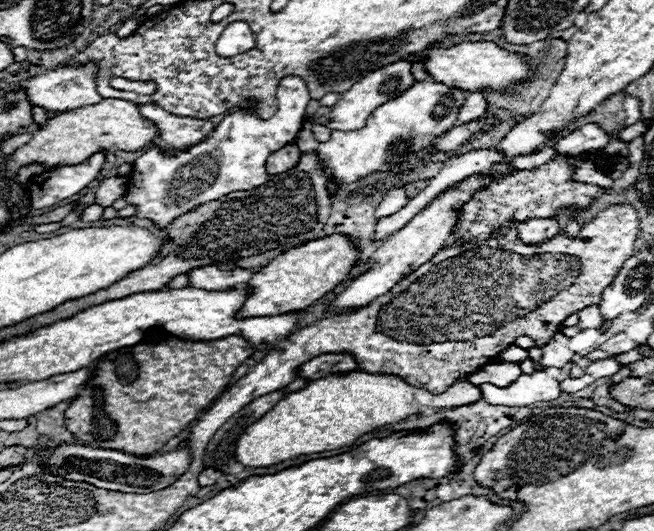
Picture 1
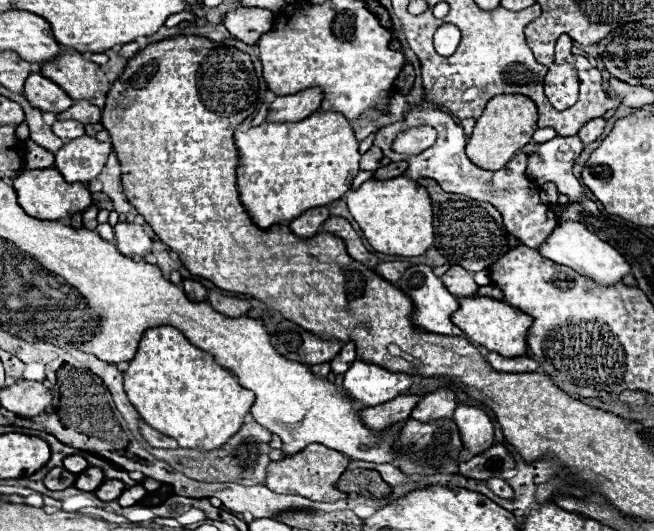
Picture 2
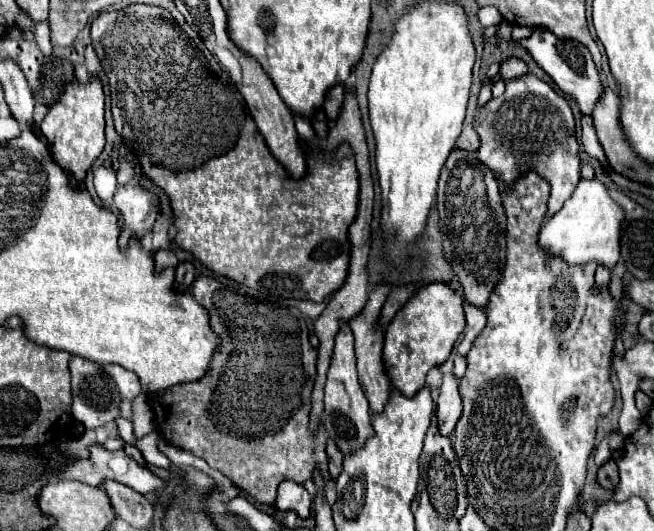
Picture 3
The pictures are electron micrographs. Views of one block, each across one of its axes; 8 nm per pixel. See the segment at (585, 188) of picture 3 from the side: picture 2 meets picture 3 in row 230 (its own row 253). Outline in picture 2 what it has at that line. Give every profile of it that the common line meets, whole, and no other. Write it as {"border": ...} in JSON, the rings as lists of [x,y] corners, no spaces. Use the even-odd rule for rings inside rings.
{"border":[[[562,220],[562,224],[556,226],[554,234],[548,236],[548,240],[544,240],[544,246],[538,248],[538,252],[544,258],[550,258],[552,262],[570,266],[572,270],[576,270],[578,274],[586,274],[592,276],[598,284],[610,286],[614,282],[620,282],[624,274],[630,272],[630,264],[624,260],[624,256],[614,250],[612,246],[608,246],[604,240],[600,240],[596,234],[592,234],[584,224],[580,222],[568,222]]]}

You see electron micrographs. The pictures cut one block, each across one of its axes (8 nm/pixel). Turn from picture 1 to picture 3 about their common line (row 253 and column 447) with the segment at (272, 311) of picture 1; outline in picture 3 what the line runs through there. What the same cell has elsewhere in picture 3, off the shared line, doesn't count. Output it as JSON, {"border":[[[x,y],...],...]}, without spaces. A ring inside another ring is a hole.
{"border":[[[434,282],[418,290],[392,318],[384,334],[382,360],[384,372],[390,378],[392,388],[404,396],[414,396],[424,386],[426,374],[434,366],[446,362],[454,342],[464,330],[464,324],[466,318],[462,310],[462,300],[454,290],[450,290],[448,284]]]}

